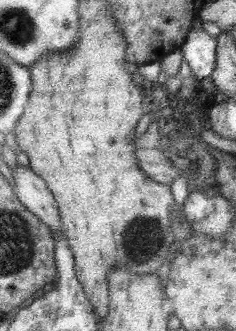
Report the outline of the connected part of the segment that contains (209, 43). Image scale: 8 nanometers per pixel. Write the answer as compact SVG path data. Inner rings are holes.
M201 16L196 18L187 43L182 49L198 81L209 76L213 77L219 64L217 37L211 36L205 30L204 21Z

